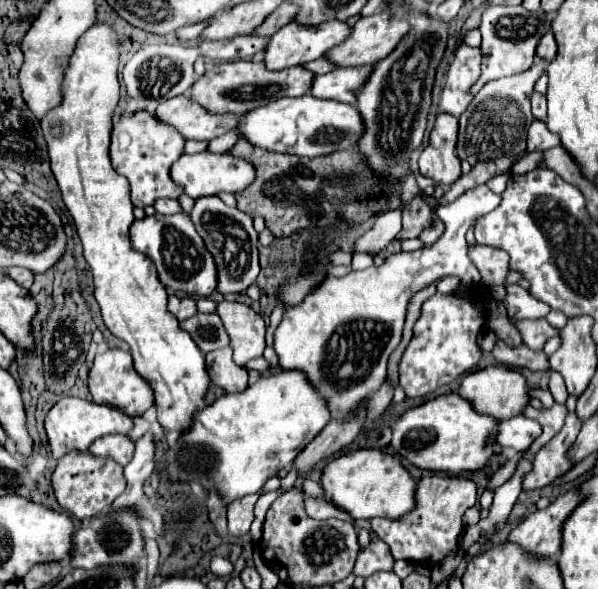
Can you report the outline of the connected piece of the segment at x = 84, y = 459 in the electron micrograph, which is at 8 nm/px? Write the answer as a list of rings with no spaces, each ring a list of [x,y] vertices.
[[[68,453],[58,461],[58,467],[52,475],[52,487],[62,509],[70,511],[76,519],[92,519],[106,511],[114,499],[126,489],[126,479],[122,467],[116,461],[106,461],[90,453]]]

